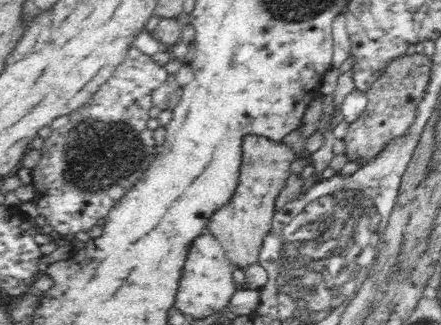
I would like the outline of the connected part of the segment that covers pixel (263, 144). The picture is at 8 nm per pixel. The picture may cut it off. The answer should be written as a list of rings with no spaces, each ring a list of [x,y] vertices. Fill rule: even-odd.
[[[247,135],[241,148],[242,165],[234,197],[226,207],[222,207],[222,211],[216,211],[210,219],[208,231],[220,241],[234,267],[243,269],[258,264],[261,245],[277,213],[276,199],[291,176],[293,152],[289,145],[259,135]]]

